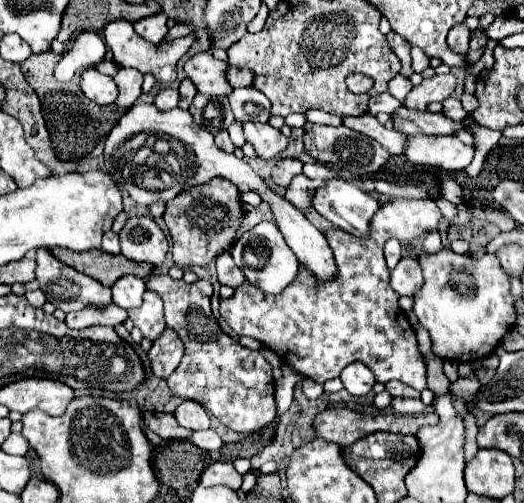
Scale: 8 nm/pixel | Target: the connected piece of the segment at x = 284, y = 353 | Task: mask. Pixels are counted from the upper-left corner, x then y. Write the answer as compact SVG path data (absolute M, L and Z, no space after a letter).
M395 199L373 215L369 239L351 237L341 229L329 229L325 233L339 267L335 281L317 283L303 267L293 285L279 295L267 295L245 281L235 289L231 299L221 303L221 315L237 335L259 339L277 353L281 361L295 365L297 371L301 371L301 363L307 359L307 377L317 383L335 379L345 365L361 361L373 371L375 381L379 383L399 379L413 389L423 391L427 387L427 363L419 353L417 337L397 303L399 295L389 285L383 245L391 237L415 239L429 231L437 231L441 219L443 213L433 199Z

